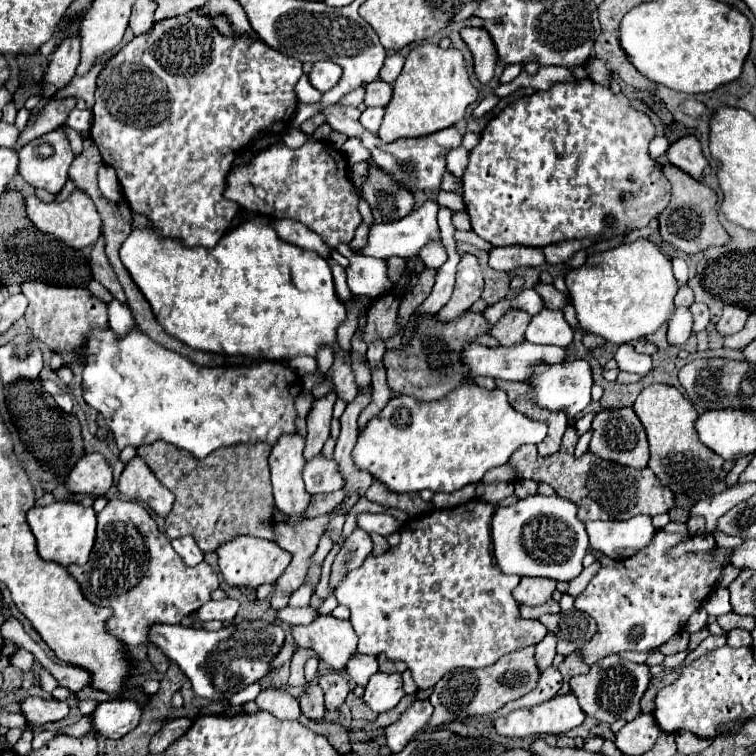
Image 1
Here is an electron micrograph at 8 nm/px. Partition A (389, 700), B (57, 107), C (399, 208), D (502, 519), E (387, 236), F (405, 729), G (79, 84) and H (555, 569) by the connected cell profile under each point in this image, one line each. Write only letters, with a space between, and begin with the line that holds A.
A
B
C
D H
E
F
G

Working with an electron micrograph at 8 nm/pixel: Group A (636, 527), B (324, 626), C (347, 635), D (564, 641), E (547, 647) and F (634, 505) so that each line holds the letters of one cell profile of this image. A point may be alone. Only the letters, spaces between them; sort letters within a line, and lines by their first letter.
A
B C
D
E
F

